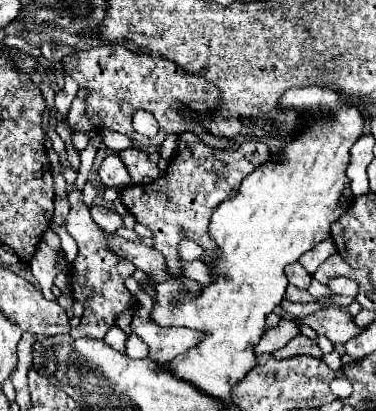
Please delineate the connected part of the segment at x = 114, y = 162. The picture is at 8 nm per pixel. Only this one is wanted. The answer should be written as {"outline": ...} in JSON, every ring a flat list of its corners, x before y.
{"outline":[[111,153,99,167,99,177,105,187,131,187,135,185,133,179,129,179,129,171,125,171,125,163,121,163,121,157,117,153]]}

